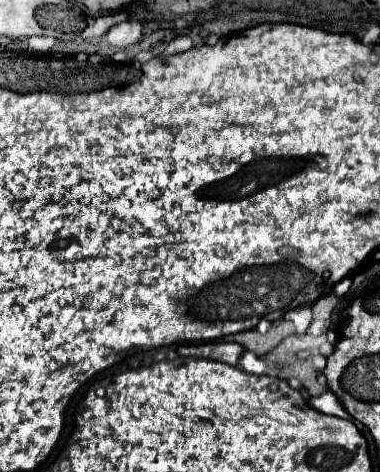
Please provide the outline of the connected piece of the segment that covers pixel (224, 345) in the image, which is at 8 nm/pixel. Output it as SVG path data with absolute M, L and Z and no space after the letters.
M210 341L202 345L202 355L214 361L222 361L228 365L238 365L238 359L242 355L242 345L232 341Z

